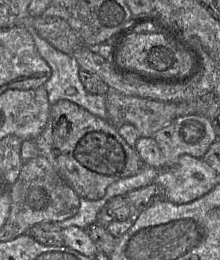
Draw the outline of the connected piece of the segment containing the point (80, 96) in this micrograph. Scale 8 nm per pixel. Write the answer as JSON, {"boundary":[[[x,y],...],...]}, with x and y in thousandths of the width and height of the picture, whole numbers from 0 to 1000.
{"boundary":[[[145,96],[91,100],[118,104],[150,142],[173,204],[232,262],[232,292],[195,327],[223,400],[305,385],[459,458],[491,462],[482,369],[418,362],[386,342],[359,300],[364,254],[336,219],[241,181]]]}

